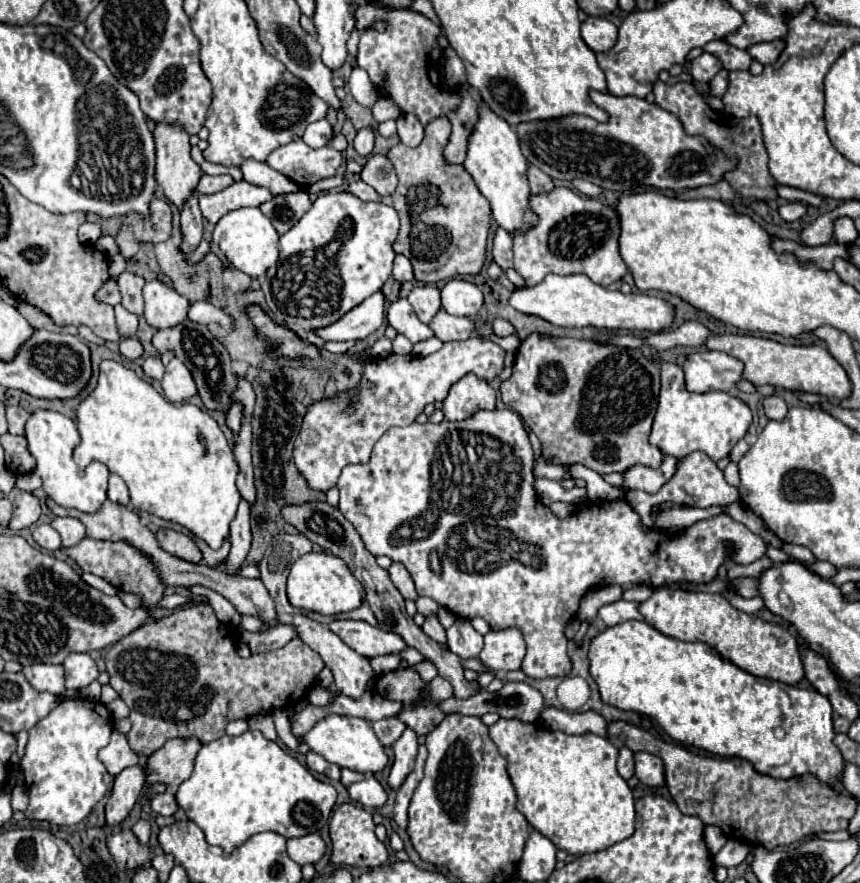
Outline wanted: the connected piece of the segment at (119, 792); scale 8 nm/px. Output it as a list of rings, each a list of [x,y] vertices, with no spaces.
[[[127,767],[115,777],[111,797],[105,805],[105,823],[119,825],[137,803],[141,789],[145,785],[145,771],[141,767]]]

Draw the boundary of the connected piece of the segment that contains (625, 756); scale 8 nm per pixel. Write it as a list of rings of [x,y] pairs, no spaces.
[[[627,747],[619,749],[619,761],[617,761],[617,771],[619,775],[629,781],[633,777],[633,753]]]

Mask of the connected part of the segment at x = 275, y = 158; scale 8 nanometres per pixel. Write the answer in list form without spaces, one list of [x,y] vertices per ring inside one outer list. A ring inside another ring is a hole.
[[[299,139],[275,149],[269,155],[267,165],[293,179],[299,187],[307,189],[317,181],[333,177],[341,161],[341,153],[333,147],[325,145],[321,149],[311,149]]]

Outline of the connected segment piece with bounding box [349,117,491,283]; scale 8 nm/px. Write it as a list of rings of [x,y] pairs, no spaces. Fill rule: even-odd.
[[[439,117],[425,127],[425,139],[417,149],[399,143],[389,150],[387,157],[393,163],[399,177],[399,185],[393,195],[381,197],[367,183],[349,185],[349,191],[363,201],[379,201],[395,207],[401,219],[401,229],[397,241],[393,243],[393,249],[395,253],[401,253],[411,261],[415,279],[421,283],[439,283],[455,275],[477,275],[485,265],[491,209],[487,199],[479,193],[473,177],[465,171],[465,167],[447,165],[447,161],[443,159],[443,145],[447,143],[449,133],[451,133],[451,123],[445,117]],[[459,191],[469,191],[465,203],[455,203],[453,201],[455,197],[447,197],[447,195],[461,195]],[[469,195],[471,195],[471,215],[469,215]]]

